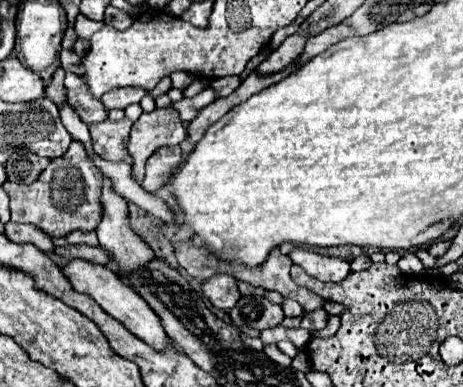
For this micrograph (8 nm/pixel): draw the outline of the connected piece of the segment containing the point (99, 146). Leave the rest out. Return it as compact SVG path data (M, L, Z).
M123 117L121 121L101 121L95 125L89 125L93 149L97 155L101 155L107 161L125 161L127 159L127 137L131 131L131 121Z

